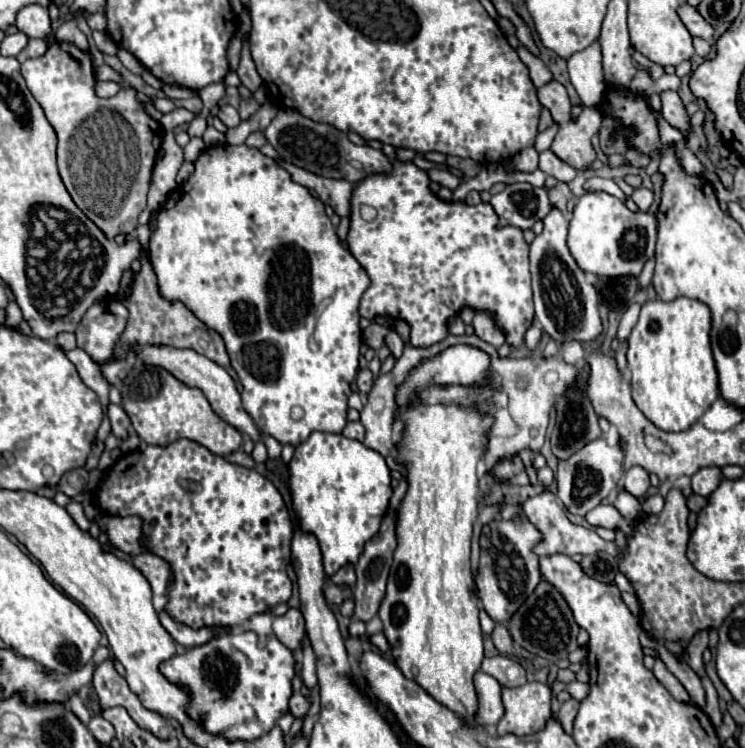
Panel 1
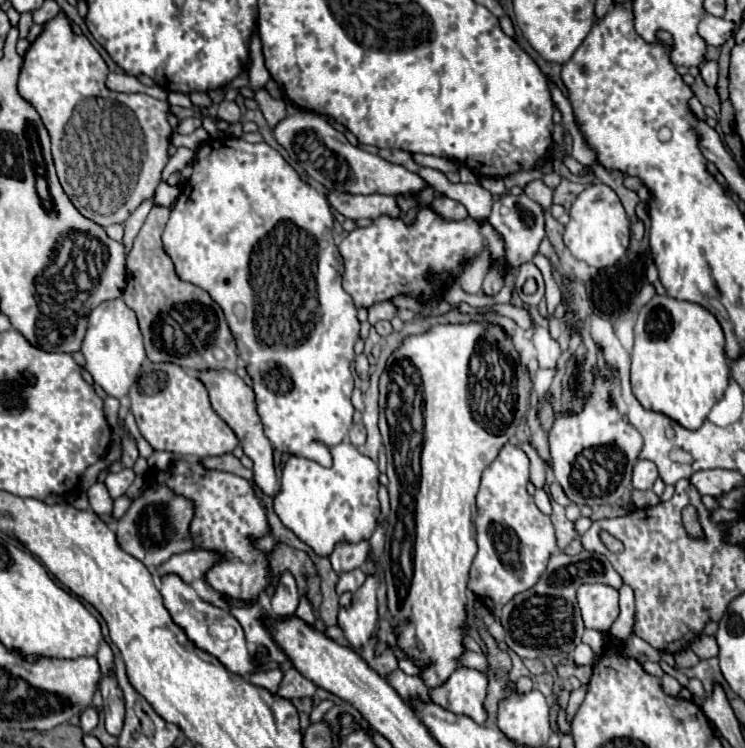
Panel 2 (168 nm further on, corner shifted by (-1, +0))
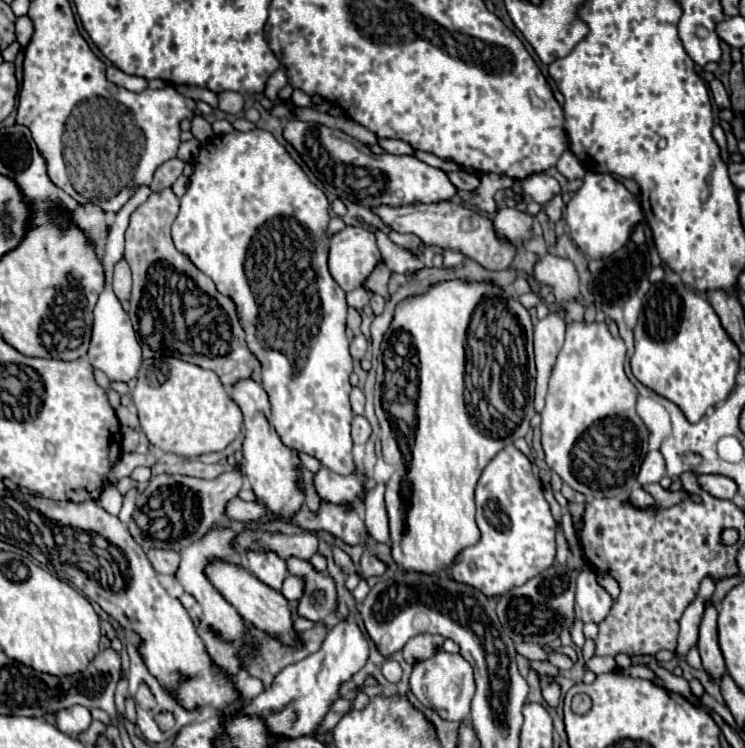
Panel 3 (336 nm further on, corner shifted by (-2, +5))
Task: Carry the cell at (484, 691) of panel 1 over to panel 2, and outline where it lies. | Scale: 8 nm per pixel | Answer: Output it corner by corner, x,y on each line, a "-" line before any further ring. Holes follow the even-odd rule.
470,667
456,669
446,685
432,689
430,699
452,713
472,717
478,725
484,725
488,719
484,707
486,675
482,675
476,669

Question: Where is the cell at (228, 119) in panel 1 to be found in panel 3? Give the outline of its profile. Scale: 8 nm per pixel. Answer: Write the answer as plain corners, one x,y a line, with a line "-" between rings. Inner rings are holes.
221,92
219,94
219,110
227,114
241,114
245,98
237,92

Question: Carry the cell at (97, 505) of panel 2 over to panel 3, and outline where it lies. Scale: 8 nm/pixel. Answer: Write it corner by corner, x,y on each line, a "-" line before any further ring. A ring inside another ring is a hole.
107,488
107,490
103,490
103,496
101,496
101,498
103,498
103,500
101,500
101,506
103,506
109,514
117,516
119,510
121,510
121,502
123,502
123,496
119,494
119,490

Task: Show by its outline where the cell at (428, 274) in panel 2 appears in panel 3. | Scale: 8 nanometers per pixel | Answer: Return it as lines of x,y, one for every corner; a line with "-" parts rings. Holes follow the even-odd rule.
345,226
341,232
331,236
331,240
329,240
329,272
343,290
359,288
367,280
367,276
371,274
371,270
375,268
377,262
381,262
381,254
375,244
375,234
365,230
363,226

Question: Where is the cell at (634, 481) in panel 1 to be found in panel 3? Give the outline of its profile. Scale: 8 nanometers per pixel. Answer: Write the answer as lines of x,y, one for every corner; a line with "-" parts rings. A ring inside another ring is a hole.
651,450
647,456
645,456
645,462
639,470
639,484
649,484
649,482
659,482
661,478
665,476
665,462
663,462
663,456
659,450

